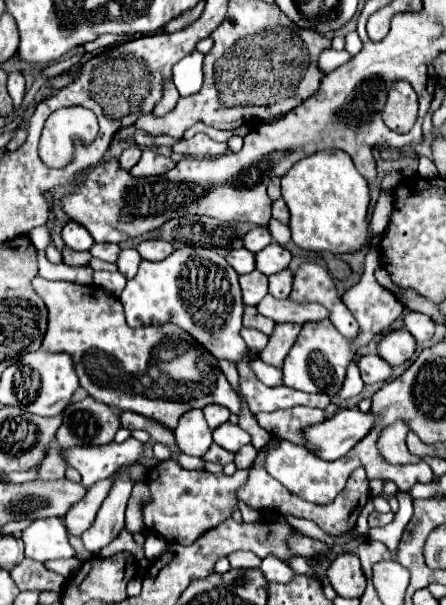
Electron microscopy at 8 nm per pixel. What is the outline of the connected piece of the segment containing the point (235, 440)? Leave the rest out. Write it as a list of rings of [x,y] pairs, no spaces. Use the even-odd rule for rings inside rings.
[[[224,423],[214,431],[214,443],[224,447],[230,453],[236,453],[240,447],[250,443],[250,437],[244,429],[240,429],[238,425],[232,423]]]

